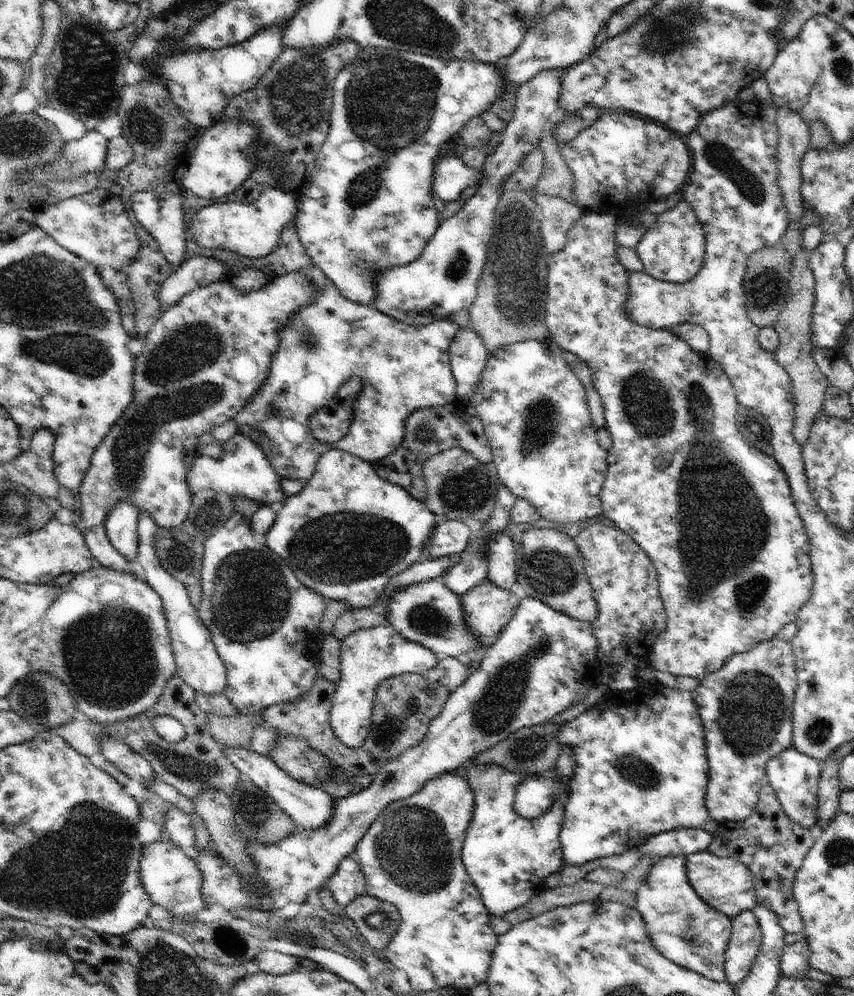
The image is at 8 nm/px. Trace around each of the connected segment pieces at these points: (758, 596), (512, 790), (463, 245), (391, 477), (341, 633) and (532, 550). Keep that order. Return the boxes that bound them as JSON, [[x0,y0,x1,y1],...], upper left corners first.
[[545,212,814,678],[462,764,565,917],[372,70,564,326],[371,400,493,502],[332,608,389,641],[517,527,598,622]]

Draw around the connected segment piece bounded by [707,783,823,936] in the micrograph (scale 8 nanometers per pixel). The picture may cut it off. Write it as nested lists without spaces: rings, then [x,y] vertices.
[[[767,783],[760,788],[759,800],[752,816],[743,821],[726,821],[719,825],[707,851],[717,857],[734,856],[746,864],[755,886],[756,904],[768,906],[772,912],[776,912],[780,928],[784,932],[801,936],[804,932],[804,920],[800,916],[798,902],[792,896],[792,882],[804,857],[822,831],[819,827],[805,829],[792,822],[784,814],[774,789]]]

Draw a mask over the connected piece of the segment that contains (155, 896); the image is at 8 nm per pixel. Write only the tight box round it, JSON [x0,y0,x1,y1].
[140,839,209,922]

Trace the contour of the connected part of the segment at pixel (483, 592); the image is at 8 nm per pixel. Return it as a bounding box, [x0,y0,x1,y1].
[460,580,520,644]

